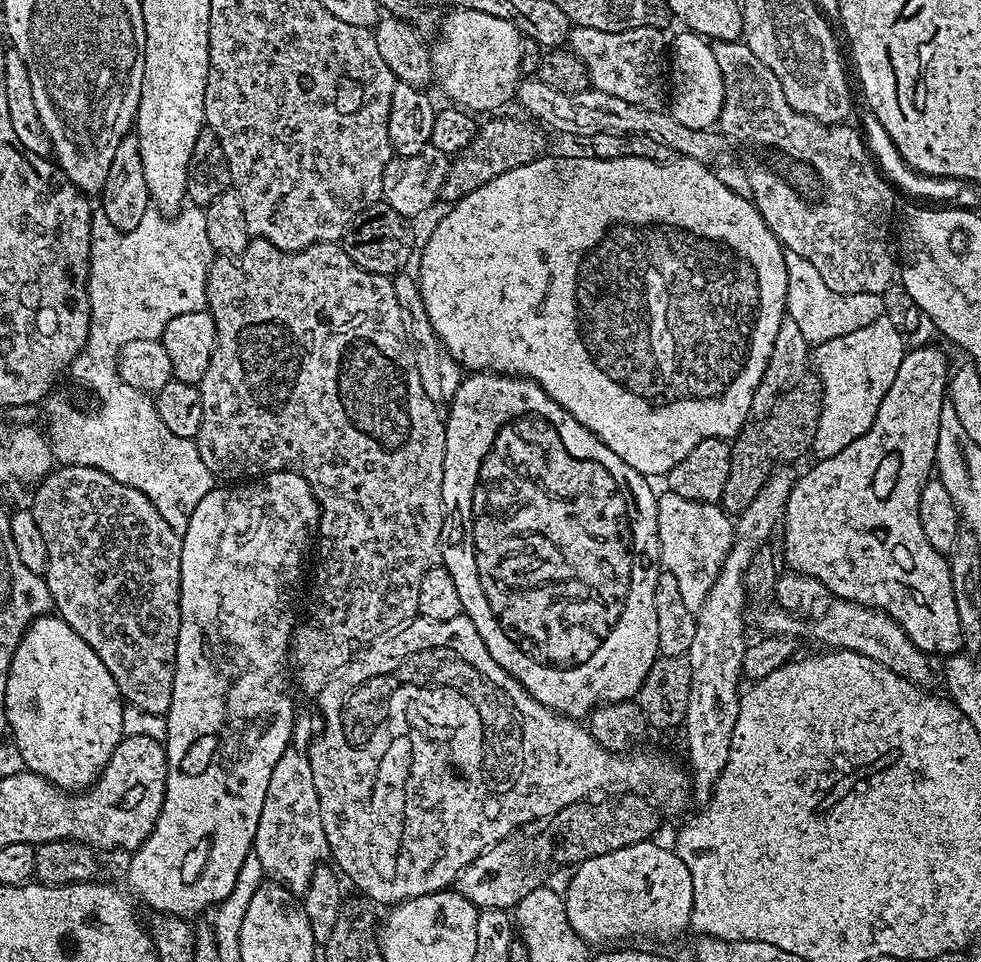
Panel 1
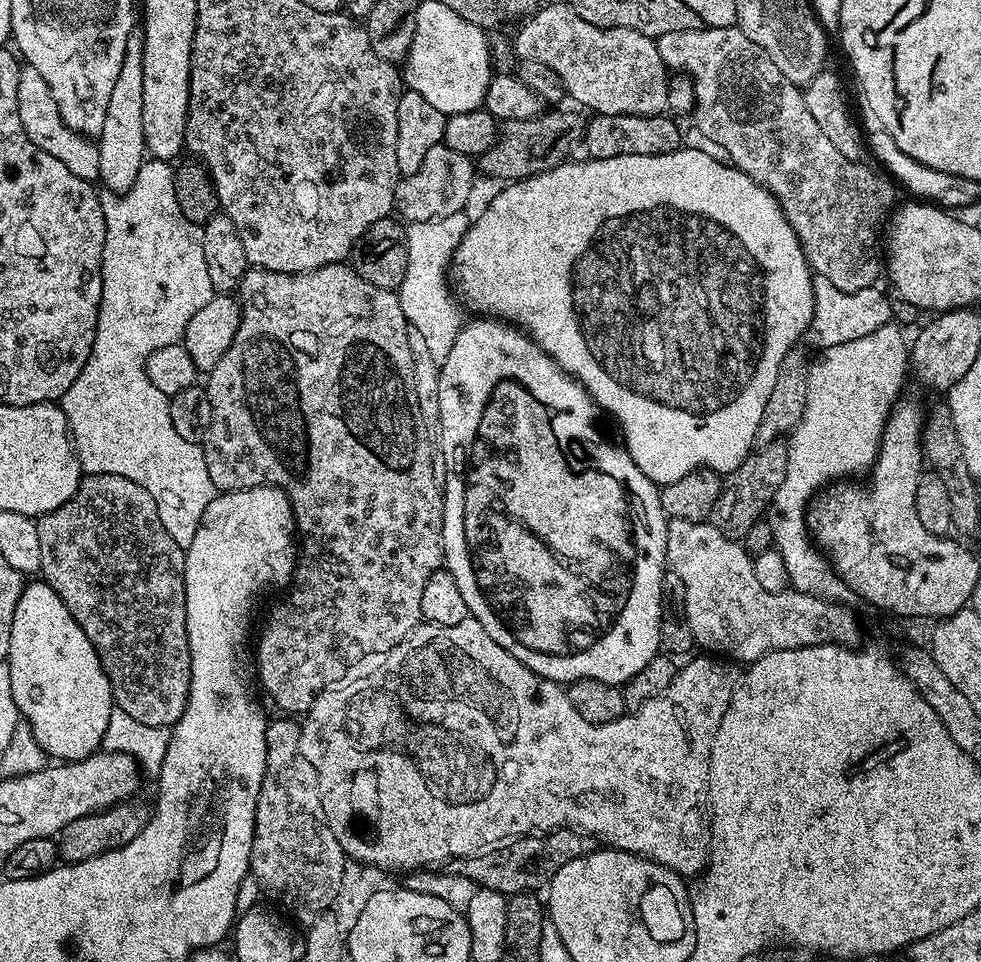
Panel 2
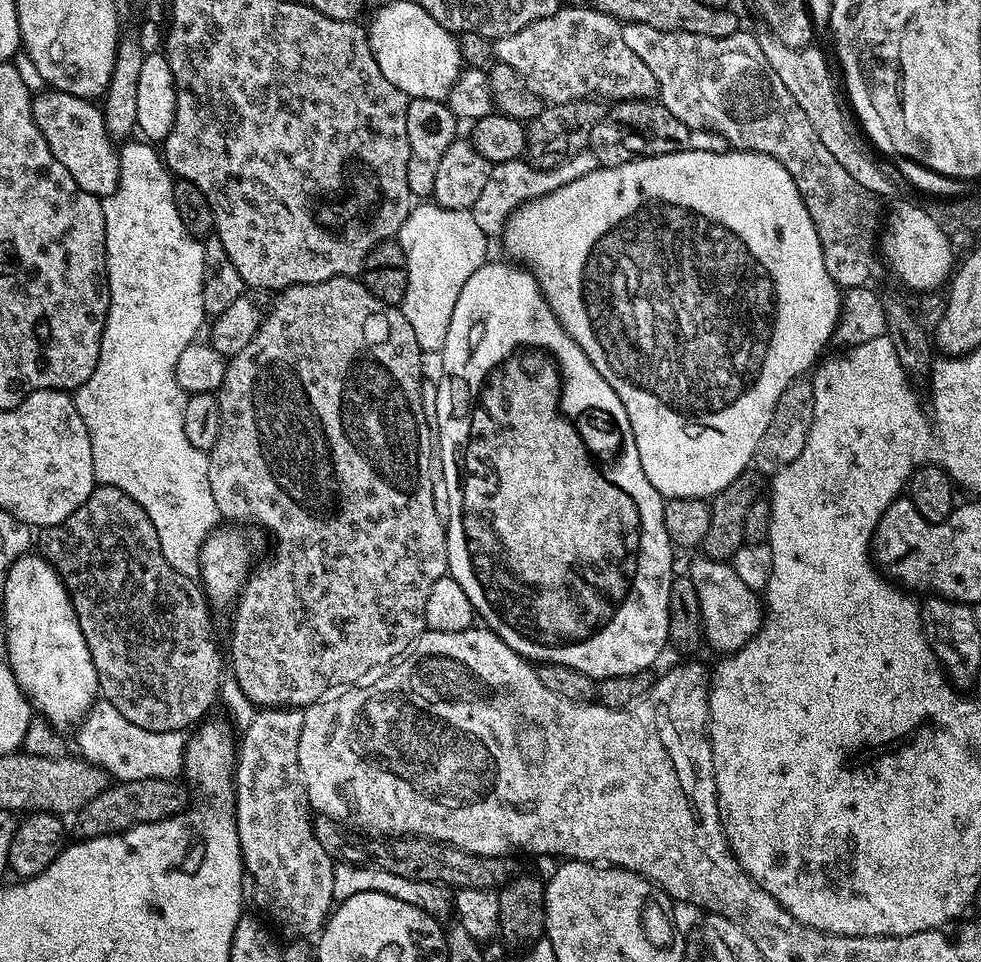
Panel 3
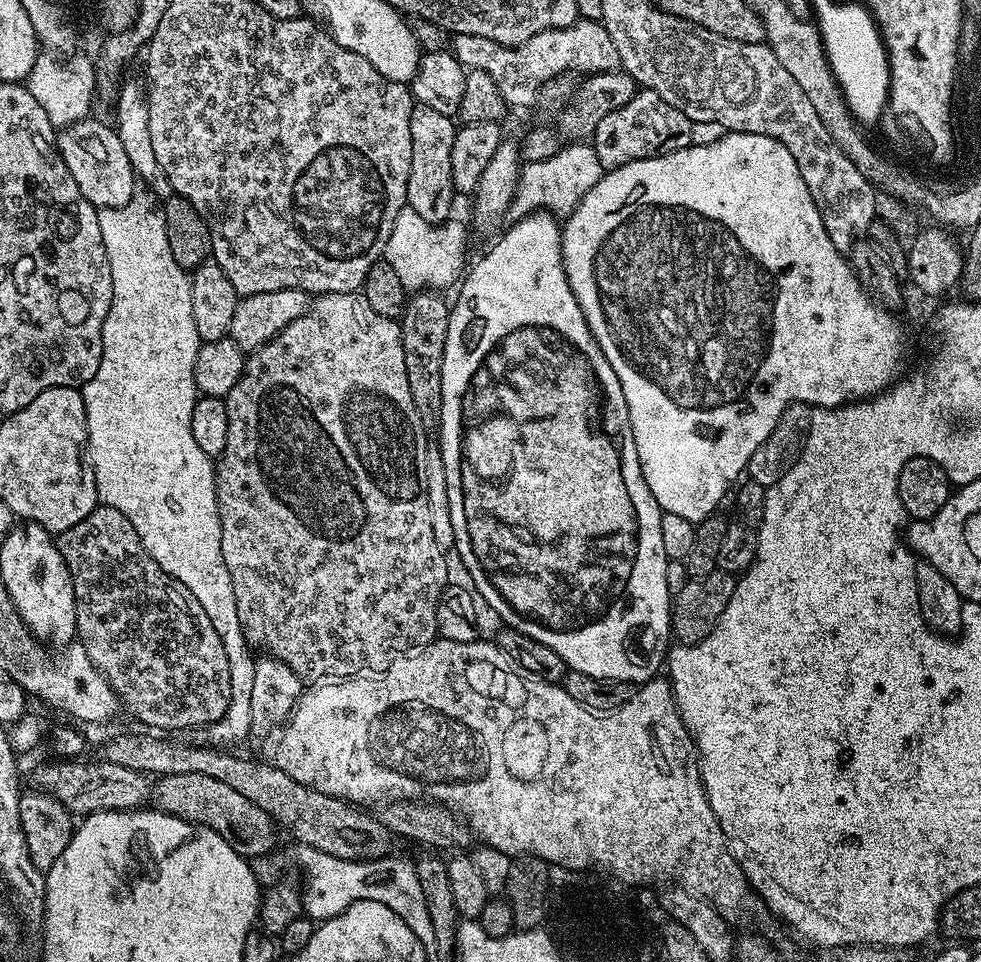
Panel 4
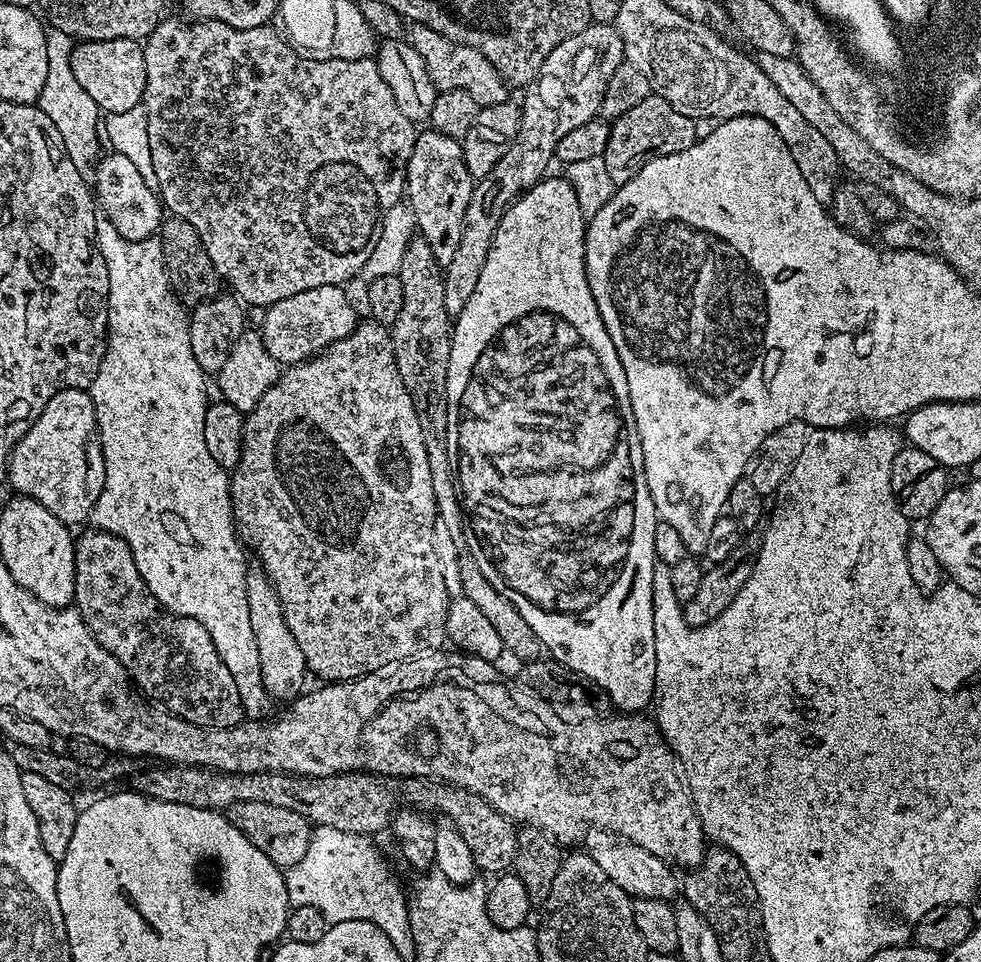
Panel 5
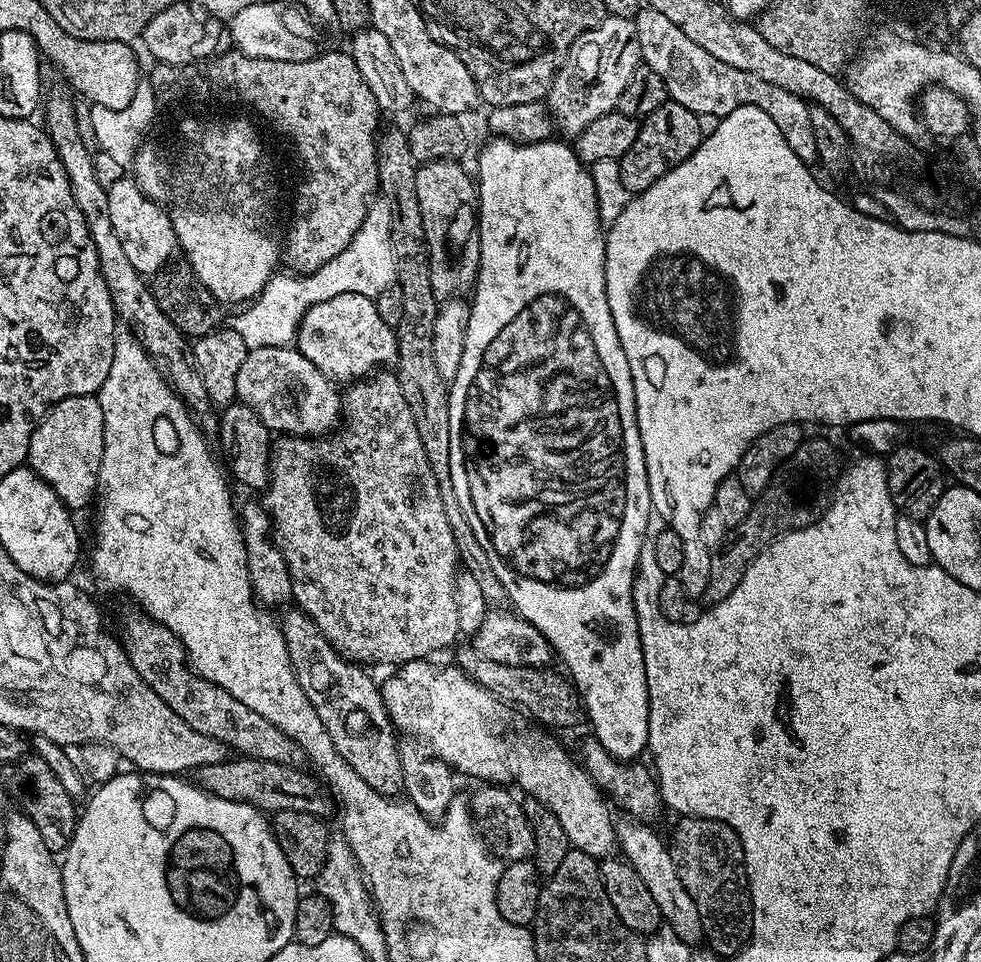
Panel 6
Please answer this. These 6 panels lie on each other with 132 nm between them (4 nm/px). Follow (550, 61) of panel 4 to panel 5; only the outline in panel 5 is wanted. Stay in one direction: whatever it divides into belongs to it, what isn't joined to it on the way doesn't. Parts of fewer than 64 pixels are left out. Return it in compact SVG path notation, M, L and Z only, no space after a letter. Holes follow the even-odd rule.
M413 23L407 29L406 40L421 55L423 62L426 64L426 70L429 71L430 78L433 79L439 91L466 90L470 94L474 94L474 98L481 106L497 104L509 99L510 93L508 91L510 91L510 88L504 77L478 50L454 42L450 38L438 34L438 30L418 23Z

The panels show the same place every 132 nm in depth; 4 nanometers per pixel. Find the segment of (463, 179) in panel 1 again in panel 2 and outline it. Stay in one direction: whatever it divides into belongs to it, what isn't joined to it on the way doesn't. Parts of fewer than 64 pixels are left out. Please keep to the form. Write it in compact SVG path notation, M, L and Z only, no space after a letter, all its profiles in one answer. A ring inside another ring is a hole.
M579 111L576 112L552 112L549 116L541 114L525 120L503 121L494 146L478 157L479 171L483 175L485 172L492 180L511 182L548 172L565 163L571 157L568 155L572 147L575 144L577 147L584 139L586 120L579 116Z

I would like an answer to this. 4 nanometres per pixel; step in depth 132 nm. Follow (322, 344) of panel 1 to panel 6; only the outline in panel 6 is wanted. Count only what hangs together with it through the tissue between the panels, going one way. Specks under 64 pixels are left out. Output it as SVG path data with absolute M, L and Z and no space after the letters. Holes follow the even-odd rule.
M377 371L375 374L369 375L365 379L349 383L345 388L348 389L343 389L342 392L343 427L333 431L327 436L281 435L279 439L273 443L272 458L268 470L268 486L263 489L262 503L268 510L269 518L272 519L272 531L276 537L277 544L280 545L282 554L286 558L286 566L290 570L290 578L292 579L292 600L294 601L295 607L301 608L301 610L316 623L318 630L336 647L336 651L339 652L340 655L361 666L369 666L368 664L393 664L392 666L399 666L401 664L409 664L411 660L428 660L429 658L435 657L432 655L434 655L435 652L442 651L443 648L450 647L449 649L451 649L453 645L457 643L455 640L458 640L458 637L460 636L460 627L458 626L458 602L456 601L458 557L456 554L454 534L450 530L450 522L446 522L446 506L442 506L442 494L438 490L438 482L435 481L434 473L430 470L430 462L426 462L426 450L422 446L422 438L418 438L418 426L414 426L414 414L410 414L410 406L406 406L406 398L402 398L402 386L398 382L395 371Z

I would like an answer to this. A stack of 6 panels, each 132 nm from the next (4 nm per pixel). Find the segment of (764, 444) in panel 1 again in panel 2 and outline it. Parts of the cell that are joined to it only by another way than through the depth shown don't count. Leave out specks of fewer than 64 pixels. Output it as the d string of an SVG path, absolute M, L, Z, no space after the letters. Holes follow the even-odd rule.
M783 443L757 447L735 470L727 473L710 523L722 530L726 538L743 541L746 530L750 530L750 526L754 526L754 522L758 522L771 508L774 494L778 494L778 486L782 486L782 478L786 478L787 461L788 450Z

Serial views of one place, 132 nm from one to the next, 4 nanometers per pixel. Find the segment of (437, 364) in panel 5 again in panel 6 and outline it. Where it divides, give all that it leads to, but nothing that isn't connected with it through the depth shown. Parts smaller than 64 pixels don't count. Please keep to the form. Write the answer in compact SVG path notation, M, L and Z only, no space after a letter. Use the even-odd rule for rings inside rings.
M386 128L378 136L379 191L390 202L392 211L390 240L396 255L395 287L402 290L402 322L398 322L398 326L394 329L396 333L394 371L402 386L402 398L406 398L406 406L410 406L410 414L414 414L414 426L418 426L418 438L422 438L422 446L426 450L426 462L430 462L430 470L433 471L435 481L438 482L438 490L442 494L442 506L446 506L446 522L450 522L450 530L454 534L459 563L467 572L474 574L474 579L478 581L478 586L489 605L500 606L503 605L500 603L508 600L508 591L506 586L502 586L502 582L498 582L498 574L494 574L494 566L490 566L486 558L486 550L478 546L478 538L474 538L474 530L470 530L470 522L466 522L466 514L462 514L462 506L458 506L458 494L454 494L454 482L450 478L450 410L448 409L450 388L438 374L438 366L434 366L434 318L438 301L430 286L426 230L422 226L422 210L418 206L416 189L418 163L411 156L405 129Z

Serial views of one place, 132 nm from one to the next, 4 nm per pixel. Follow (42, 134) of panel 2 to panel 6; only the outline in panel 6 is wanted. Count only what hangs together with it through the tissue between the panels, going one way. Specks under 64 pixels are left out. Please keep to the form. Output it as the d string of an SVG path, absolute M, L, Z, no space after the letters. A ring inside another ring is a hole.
M127 179L116 180L113 184L107 185L110 198L110 222L114 225L114 234L118 234L118 242L122 242L122 250L126 250L126 258L130 258L134 270L138 270L141 274L155 274L173 259L172 255L177 255L178 245L174 226L170 222L167 211L153 202L136 185L135 179Z

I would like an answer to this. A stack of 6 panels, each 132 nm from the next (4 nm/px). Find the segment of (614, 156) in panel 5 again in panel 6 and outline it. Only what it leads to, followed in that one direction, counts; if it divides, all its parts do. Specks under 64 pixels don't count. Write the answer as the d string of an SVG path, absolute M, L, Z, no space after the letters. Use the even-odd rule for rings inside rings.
M671 98L665 100L662 106L658 106L658 110L643 117L638 138L634 138L634 146L630 146L630 150L626 150L626 154L619 161L622 182L626 185L628 193L644 192L650 186L654 186L658 178L662 178L674 166L690 158L690 154L694 154L700 142L696 113L686 110L686 106L676 103Z

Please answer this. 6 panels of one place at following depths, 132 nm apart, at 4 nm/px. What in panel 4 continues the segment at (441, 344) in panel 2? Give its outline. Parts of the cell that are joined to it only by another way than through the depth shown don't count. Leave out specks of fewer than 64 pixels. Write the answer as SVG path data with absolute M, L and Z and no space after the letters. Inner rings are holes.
M406 206L398 214L398 218L394 218L394 230L390 230L382 258L387 264L394 266L394 274L402 278L402 286L409 293L445 290L444 288L450 287L452 283L455 285L461 279L466 268L464 259L468 256L470 232L465 225L464 228L456 218L442 224L431 224Z

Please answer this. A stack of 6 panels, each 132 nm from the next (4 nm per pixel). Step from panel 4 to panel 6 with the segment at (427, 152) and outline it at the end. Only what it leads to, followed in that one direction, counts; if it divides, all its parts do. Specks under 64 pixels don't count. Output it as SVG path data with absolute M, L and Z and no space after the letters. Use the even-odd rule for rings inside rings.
M434 160L421 163L416 169L418 206L422 210L422 226L426 230L430 286L437 301L454 300L473 291L480 272L480 226L478 223L478 184L468 177L466 169L456 160Z

